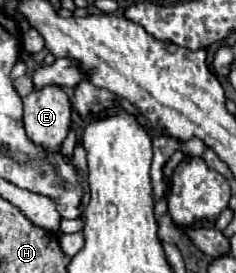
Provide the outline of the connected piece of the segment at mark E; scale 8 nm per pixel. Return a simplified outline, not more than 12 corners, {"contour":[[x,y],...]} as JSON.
{"contour":[[60,86],[24,98],[28,138],[58,152],[70,130]]}

